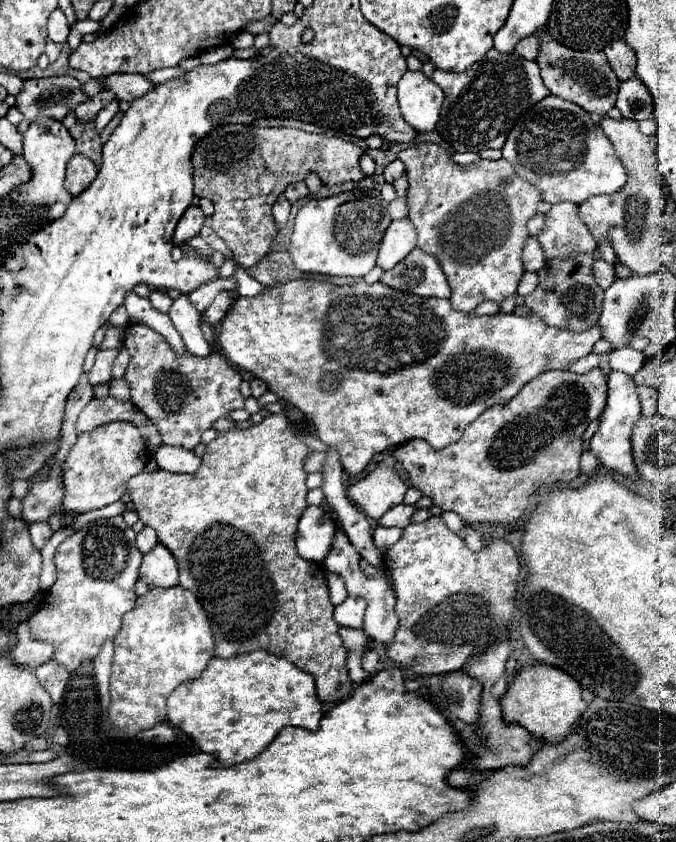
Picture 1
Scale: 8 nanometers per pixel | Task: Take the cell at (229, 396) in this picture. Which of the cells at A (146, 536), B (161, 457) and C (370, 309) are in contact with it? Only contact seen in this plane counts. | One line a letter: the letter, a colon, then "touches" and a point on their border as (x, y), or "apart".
A: apart
B: touches (178, 446)
C: touches (228, 359)

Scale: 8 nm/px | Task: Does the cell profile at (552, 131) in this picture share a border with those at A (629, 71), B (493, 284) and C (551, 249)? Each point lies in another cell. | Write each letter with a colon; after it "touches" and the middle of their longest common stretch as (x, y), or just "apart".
A: apart
B: touches (522, 177)
C: touches (567, 201)

